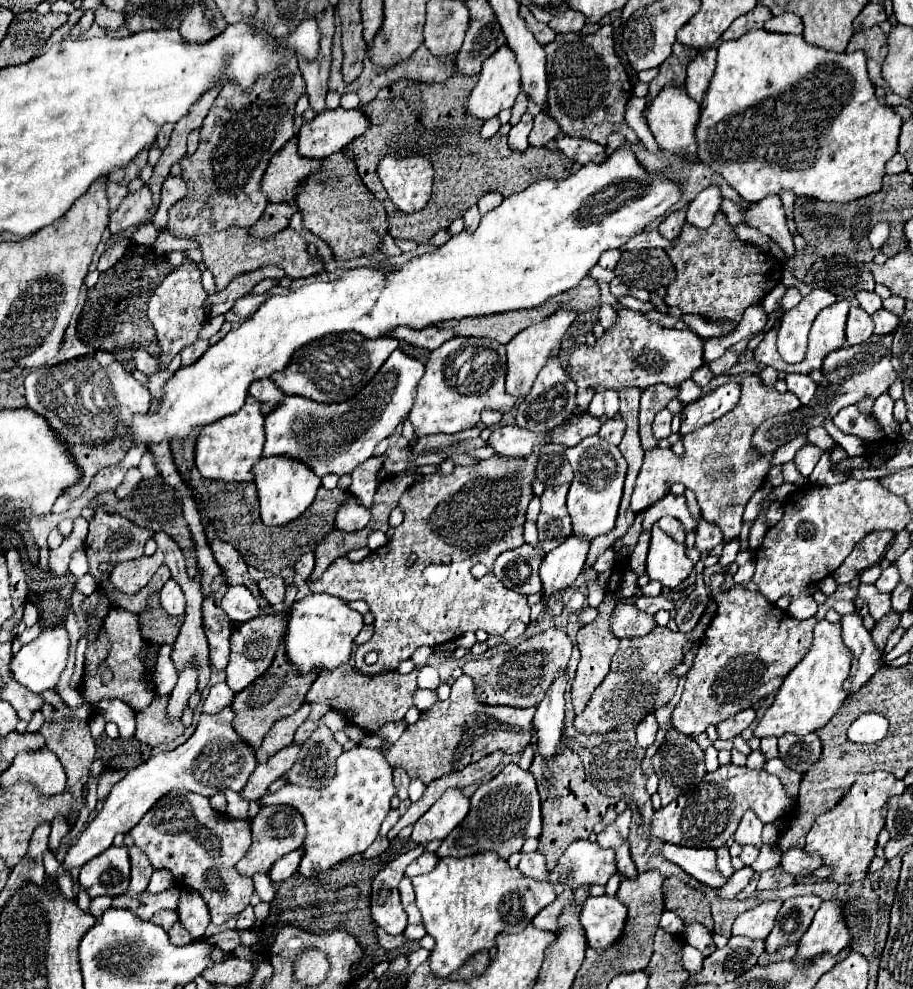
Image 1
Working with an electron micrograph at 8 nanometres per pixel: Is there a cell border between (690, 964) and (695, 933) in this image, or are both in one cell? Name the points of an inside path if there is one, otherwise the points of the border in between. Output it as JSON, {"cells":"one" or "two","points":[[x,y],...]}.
{"cells":"two","points":[[683,938],[691,946],[697,948],[704,957]]}

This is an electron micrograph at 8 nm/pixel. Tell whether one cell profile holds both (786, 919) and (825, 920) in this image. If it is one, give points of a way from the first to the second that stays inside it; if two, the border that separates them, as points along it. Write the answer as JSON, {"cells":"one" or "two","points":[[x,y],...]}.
{"cells":"two","points":[[797,944],[809,929],[822,901]]}

